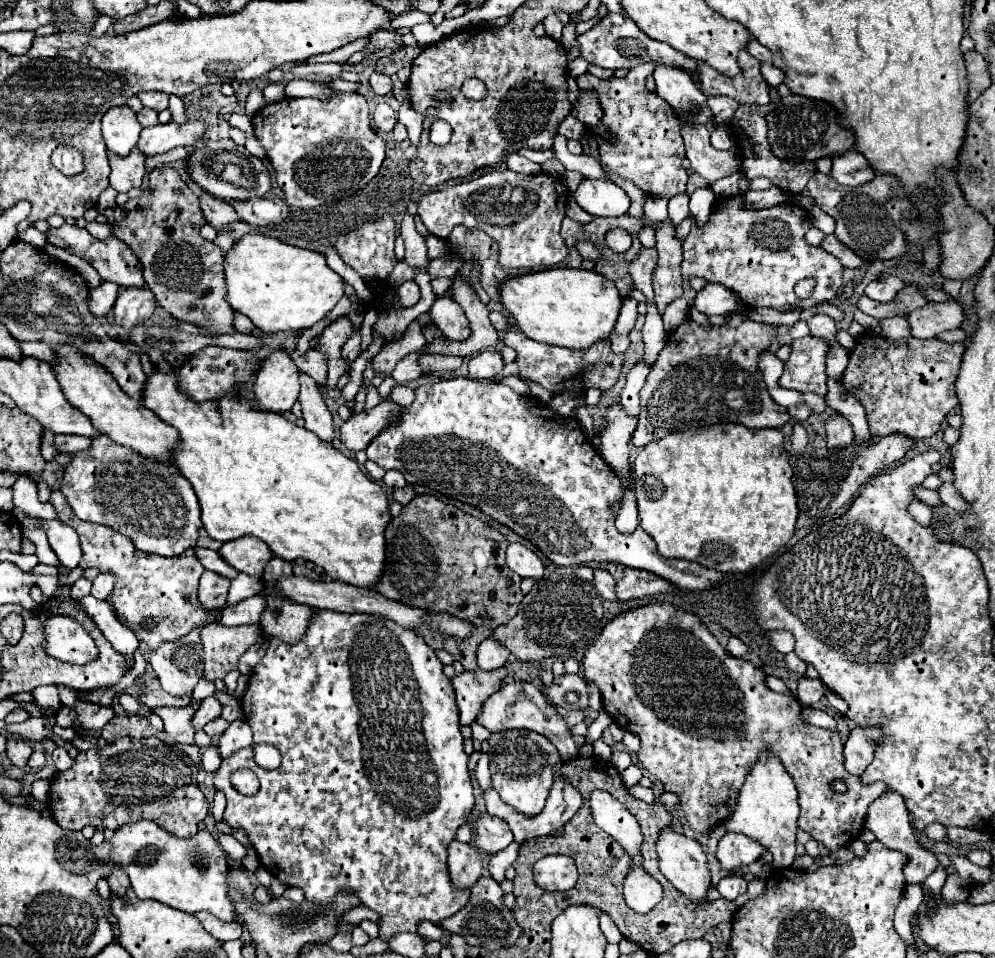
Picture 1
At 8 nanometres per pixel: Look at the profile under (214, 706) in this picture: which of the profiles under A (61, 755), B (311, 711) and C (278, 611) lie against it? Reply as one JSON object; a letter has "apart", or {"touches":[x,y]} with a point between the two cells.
{"A":"apart","B":"apart","C":"apart"}

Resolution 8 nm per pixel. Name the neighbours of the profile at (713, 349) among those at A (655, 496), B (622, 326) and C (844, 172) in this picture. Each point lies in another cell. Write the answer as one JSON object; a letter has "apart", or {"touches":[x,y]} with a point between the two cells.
{"A":{"touches":[710,426]},"B":"apart","C":"apart"}

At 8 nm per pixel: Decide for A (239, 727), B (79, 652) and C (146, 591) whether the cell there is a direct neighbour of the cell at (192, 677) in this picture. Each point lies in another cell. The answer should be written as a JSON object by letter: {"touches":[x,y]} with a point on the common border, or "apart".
{"A":"apart","B":"apart","C":{"touches":[176,638]}}

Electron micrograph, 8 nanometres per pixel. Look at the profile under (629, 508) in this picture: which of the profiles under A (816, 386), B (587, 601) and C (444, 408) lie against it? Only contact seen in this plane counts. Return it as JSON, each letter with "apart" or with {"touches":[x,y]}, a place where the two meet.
{"A":"apart","B":"apart","C":{"touches":[623,531]}}

